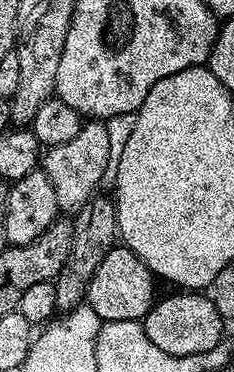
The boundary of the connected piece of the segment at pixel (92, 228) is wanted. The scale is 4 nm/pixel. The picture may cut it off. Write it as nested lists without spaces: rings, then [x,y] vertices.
[[[97,194],[92,196],[82,210],[75,213],[72,220],[74,238],[70,242],[70,258],[66,258],[66,266],[56,275],[56,306],[60,310],[75,308],[85,299],[90,278],[94,278],[94,270],[98,270],[102,258],[111,248],[117,247],[118,229],[116,227],[116,205],[111,195]]]

